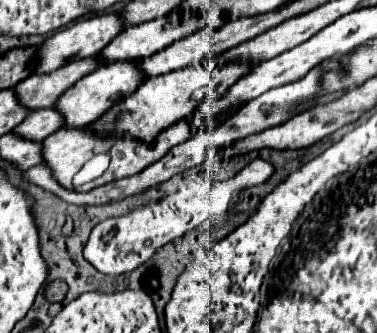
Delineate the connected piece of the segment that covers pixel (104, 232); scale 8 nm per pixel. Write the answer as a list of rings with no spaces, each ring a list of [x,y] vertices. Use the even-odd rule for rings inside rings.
[[[261,158],[253,160],[249,166],[245,166],[235,178],[215,184],[215,182],[199,182],[197,178],[193,178],[193,170],[184,174],[180,188],[190,183],[187,188],[165,196],[161,202],[149,204],[149,206],[141,206],[125,216],[119,218],[109,218],[101,224],[97,224],[85,244],[85,260],[89,264],[93,264],[101,274],[111,274],[111,276],[119,276],[125,272],[135,270],[137,266],[145,264],[159,248],[163,248],[165,244],[181,238],[183,234],[187,234],[189,230],[197,228],[201,222],[205,222],[207,218],[215,218],[215,216],[225,216],[227,214],[227,206],[231,200],[233,192],[239,192],[243,188],[251,188],[255,184],[263,184],[269,176],[273,174],[273,166]]]

